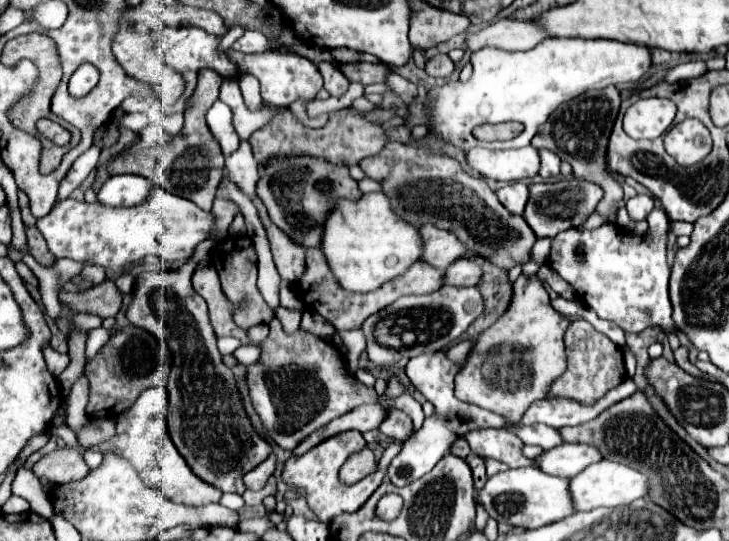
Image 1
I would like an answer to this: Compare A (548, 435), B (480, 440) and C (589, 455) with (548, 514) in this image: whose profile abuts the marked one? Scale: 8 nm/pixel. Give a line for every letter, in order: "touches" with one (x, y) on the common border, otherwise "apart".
A: apart
B: touches (522, 467)
C: touches (551, 474)

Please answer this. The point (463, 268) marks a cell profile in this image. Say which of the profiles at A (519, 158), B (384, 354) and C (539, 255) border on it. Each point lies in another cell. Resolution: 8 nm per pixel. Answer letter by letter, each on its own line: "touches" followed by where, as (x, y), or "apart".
A: apart
B: touches (460, 285)
C: apart

